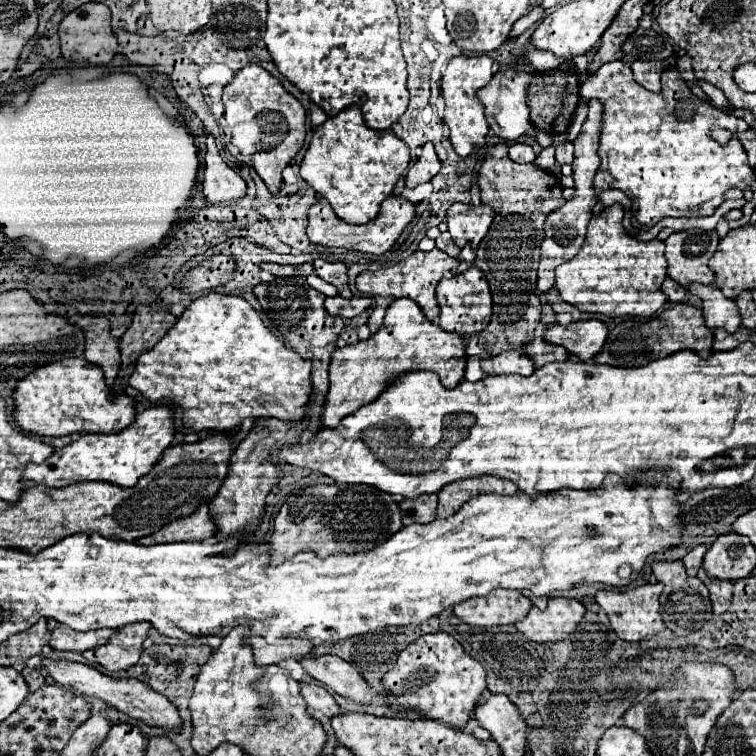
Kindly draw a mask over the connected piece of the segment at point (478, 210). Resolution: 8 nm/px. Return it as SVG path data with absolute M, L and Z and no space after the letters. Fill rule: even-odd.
M453 203L447 213L447 225L453 241L459 247L465 247L467 243L477 249L481 239L487 235L489 225L495 217L495 211L489 205L465 205L465 203Z

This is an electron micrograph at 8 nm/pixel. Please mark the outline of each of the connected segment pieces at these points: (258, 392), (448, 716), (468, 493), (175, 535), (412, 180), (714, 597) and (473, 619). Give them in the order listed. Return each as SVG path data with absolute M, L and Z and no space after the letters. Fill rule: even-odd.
M207 293L183 311L169 333L149 353L143 353L137 359L129 385L153 403L175 403L181 407L185 415L183 425L189 429L231 431L241 425L239 421L245 417L303 419L303 405L311 395L311 361L303 359L293 349L287 349L283 341L271 335L257 311L243 297Z
M443 631L421 635L407 645L397 657L395 667L383 675L383 685L389 689L395 707L415 707L425 717L441 719L457 729L467 725L473 707L483 699L483 691L487 689L483 665L467 655L457 639Z
M493 475L485 477L471 477L465 481L455 481L453 485L445 485L445 489L439 491L439 517L449 517L455 511L461 509L463 503L467 503L475 495L483 493L497 493L497 495L517 495L519 489L509 479L499 479Z
M205 503L197 509L197 513L171 521L157 533L147 535L139 539L137 543L155 545L155 543L175 543L175 541L203 541L203 539L213 537L213 533L215 533L215 525L213 525L213 519Z
M425 143L421 157L417 159L417 163L409 169L409 173L405 177L405 187L413 189L413 187L417 187L417 185L421 185L425 181L431 181L431 177L437 175L439 169L441 169L441 161L439 161L439 157L435 153L433 143Z
M699 569L699 575L697 575L705 585L707 585L707 589L709 589L709 593L711 593L711 603L713 603L713 613L725 613L727 609L729 609L729 605L731 605L731 597L733 597L733 583L731 581L721 581L721 579L715 579L715 577L711 577L709 579L709 575L703 571L703 569Z
M493 589L487 597L467 599L455 605L455 615L477 627L495 627L495 625L513 625L523 619L533 607L531 599L519 591Z

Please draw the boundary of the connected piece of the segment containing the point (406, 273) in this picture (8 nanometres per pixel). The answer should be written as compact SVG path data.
M441 249L415 251L411 257L407 257L405 261L399 261L393 267L359 273L357 275L357 289L363 295L369 295L369 297L377 297L377 295L381 295L381 297L395 297L395 299L397 297L409 297L423 309L427 319L435 321L439 317L439 305L437 305L437 299L435 299L435 287L443 279L443 275L449 269L455 269L455 267L459 267L459 259L449 257Z

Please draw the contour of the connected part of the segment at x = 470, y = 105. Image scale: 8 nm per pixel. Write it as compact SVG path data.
M459 55L453 57L447 65L447 71L441 79L441 91L443 91L443 99L445 99L445 123L449 127L449 139L451 145L455 149L457 155L467 157L471 153L475 153L477 149L481 149L485 145L485 135L487 135L487 121L483 115L483 105L477 101L475 93L477 89L485 87L491 77L493 77L493 59L489 55Z

